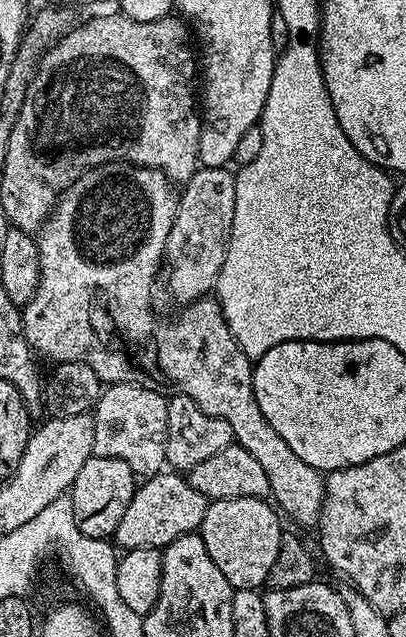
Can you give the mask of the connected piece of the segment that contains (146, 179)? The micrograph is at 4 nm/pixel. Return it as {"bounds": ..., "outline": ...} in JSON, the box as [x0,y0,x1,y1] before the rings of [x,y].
{"bounds":[21,163,325,527],"outline":[[[100,163],[88,169],[87,172],[82,173],[60,195],[59,202],[55,204],[54,209],[47,216],[47,221],[43,224],[43,228],[37,234],[41,271],[39,272],[39,286],[35,289],[33,299],[28,305],[22,306],[21,309],[25,339],[40,358],[48,357],[51,363],[68,361],[69,363],[85,363],[85,367],[93,367],[93,371],[99,377],[100,382],[118,383],[120,381],[131,381],[135,385],[144,385],[150,389],[160,391],[175,389],[171,391],[184,397],[193,398],[197,403],[197,407],[201,407],[201,411],[205,411],[205,415],[213,415],[217,419],[225,419],[225,423],[229,423],[231,428],[234,444],[245,447],[245,451],[249,451],[249,455],[253,455],[253,459],[257,459],[257,463],[261,463],[261,467],[265,470],[265,475],[269,479],[270,496],[273,498],[274,504],[284,514],[287,512],[297,524],[311,525],[311,527],[318,526],[319,516],[323,510],[323,496],[325,495],[324,474],[318,469],[309,467],[301,459],[297,459],[297,455],[293,455],[293,447],[289,447],[289,443],[285,443],[285,439],[281,439],[281,435],[277,435],[277,431],[273,431],[273,427],[269,427],[269,419],[265,419],[265,415],[261,415],[261,407],[257,407],[257,399],[253,395],[252,358],[247,357],[245,351],[241,351],[237,339],[233,339],[233,331],[229,331],[229,323],[225,319],[223,309],[219,306],[218,300],[205,296],[197,301],[192,301],[190,305],[182,310],[183,317],[177,318],[176,321],[158,321],[151,314],[151,284],[154,283],[155,276],[158,273],[160,276],[161,266],[165,261],[169,231],[173,227],[173,221],[178,210],[179,199],[176,186],[159,169],[150,169],[144,165],[132,165],[130,163]]]}

